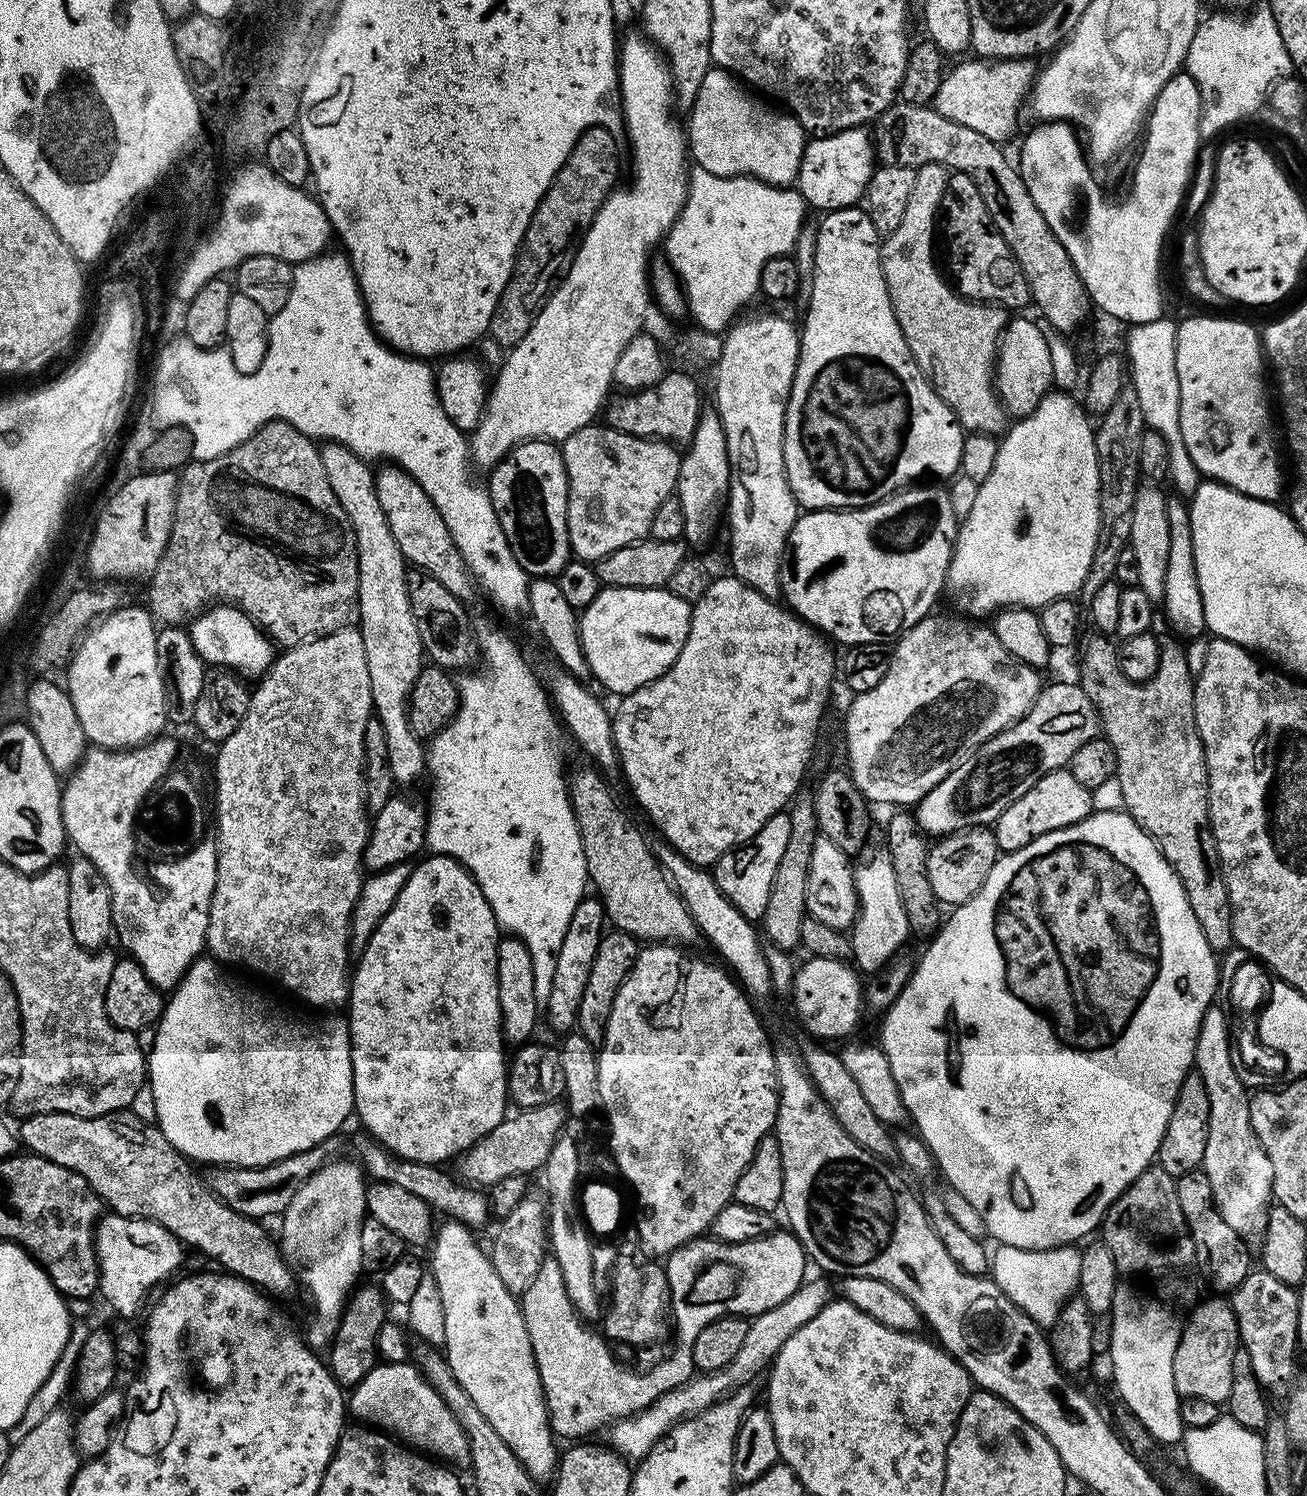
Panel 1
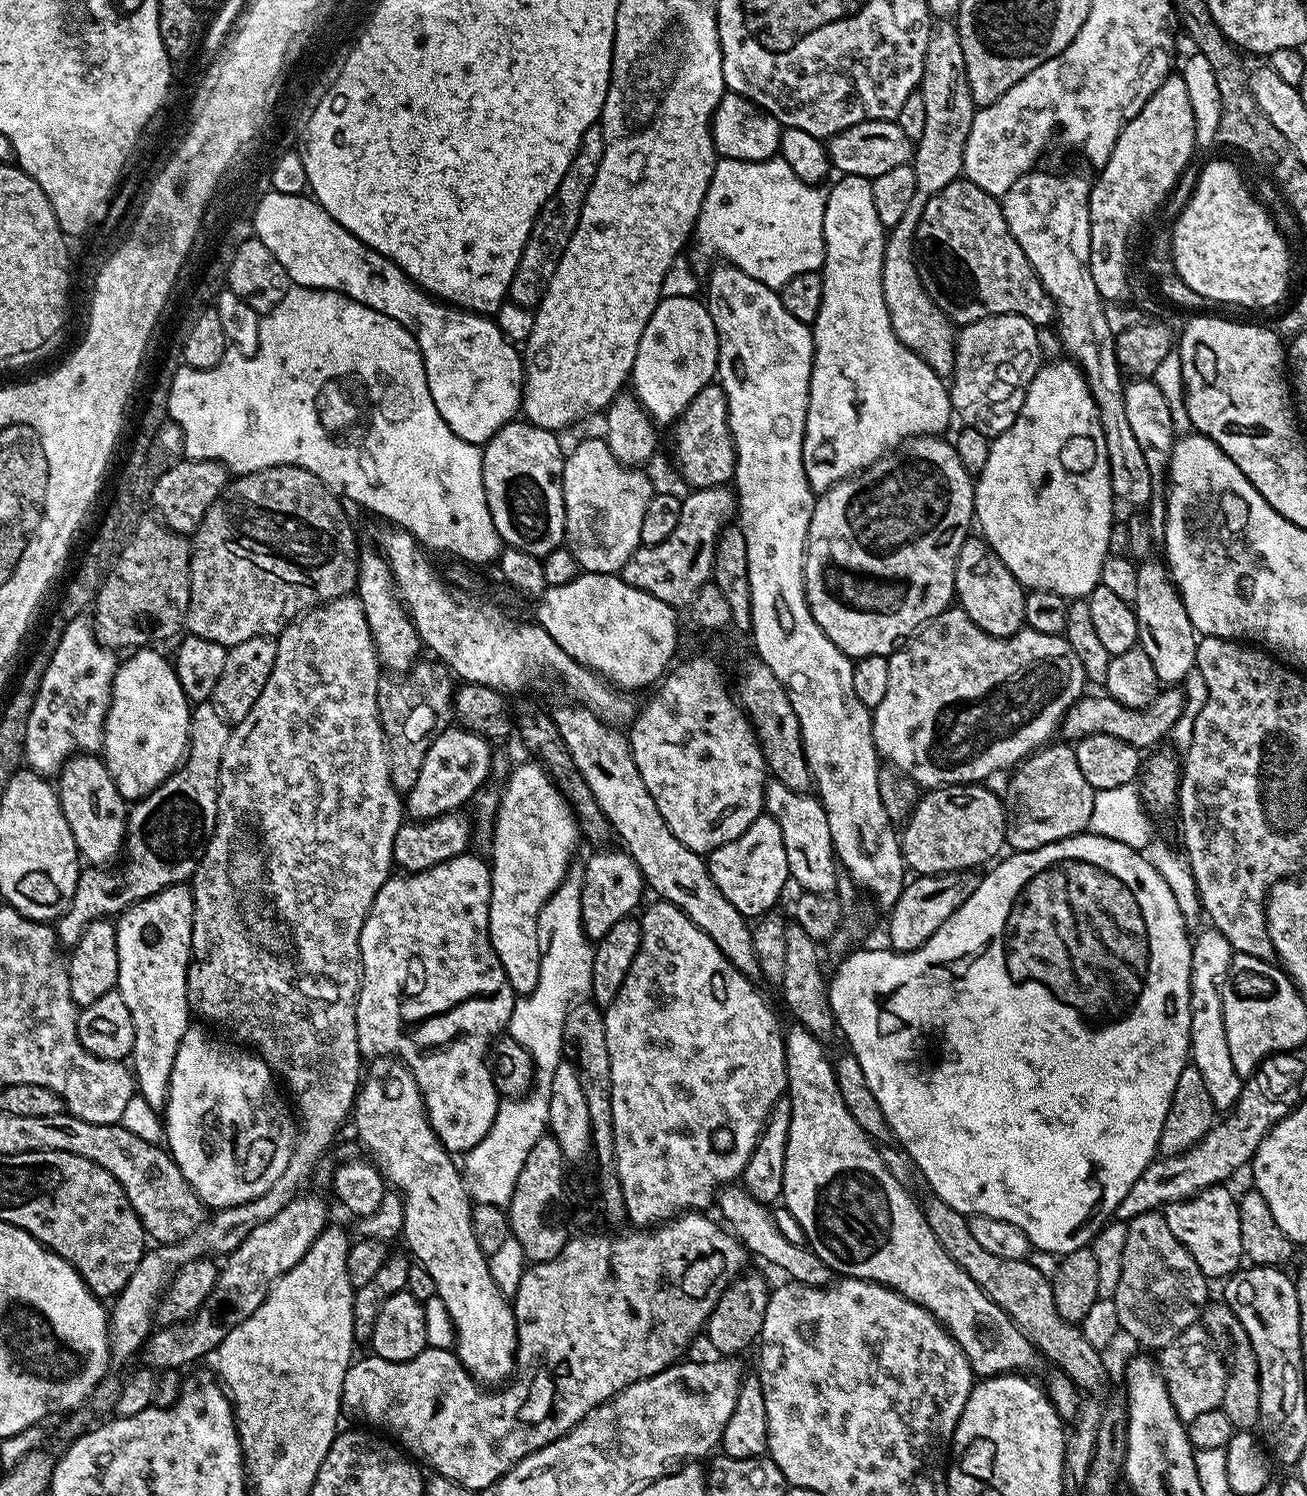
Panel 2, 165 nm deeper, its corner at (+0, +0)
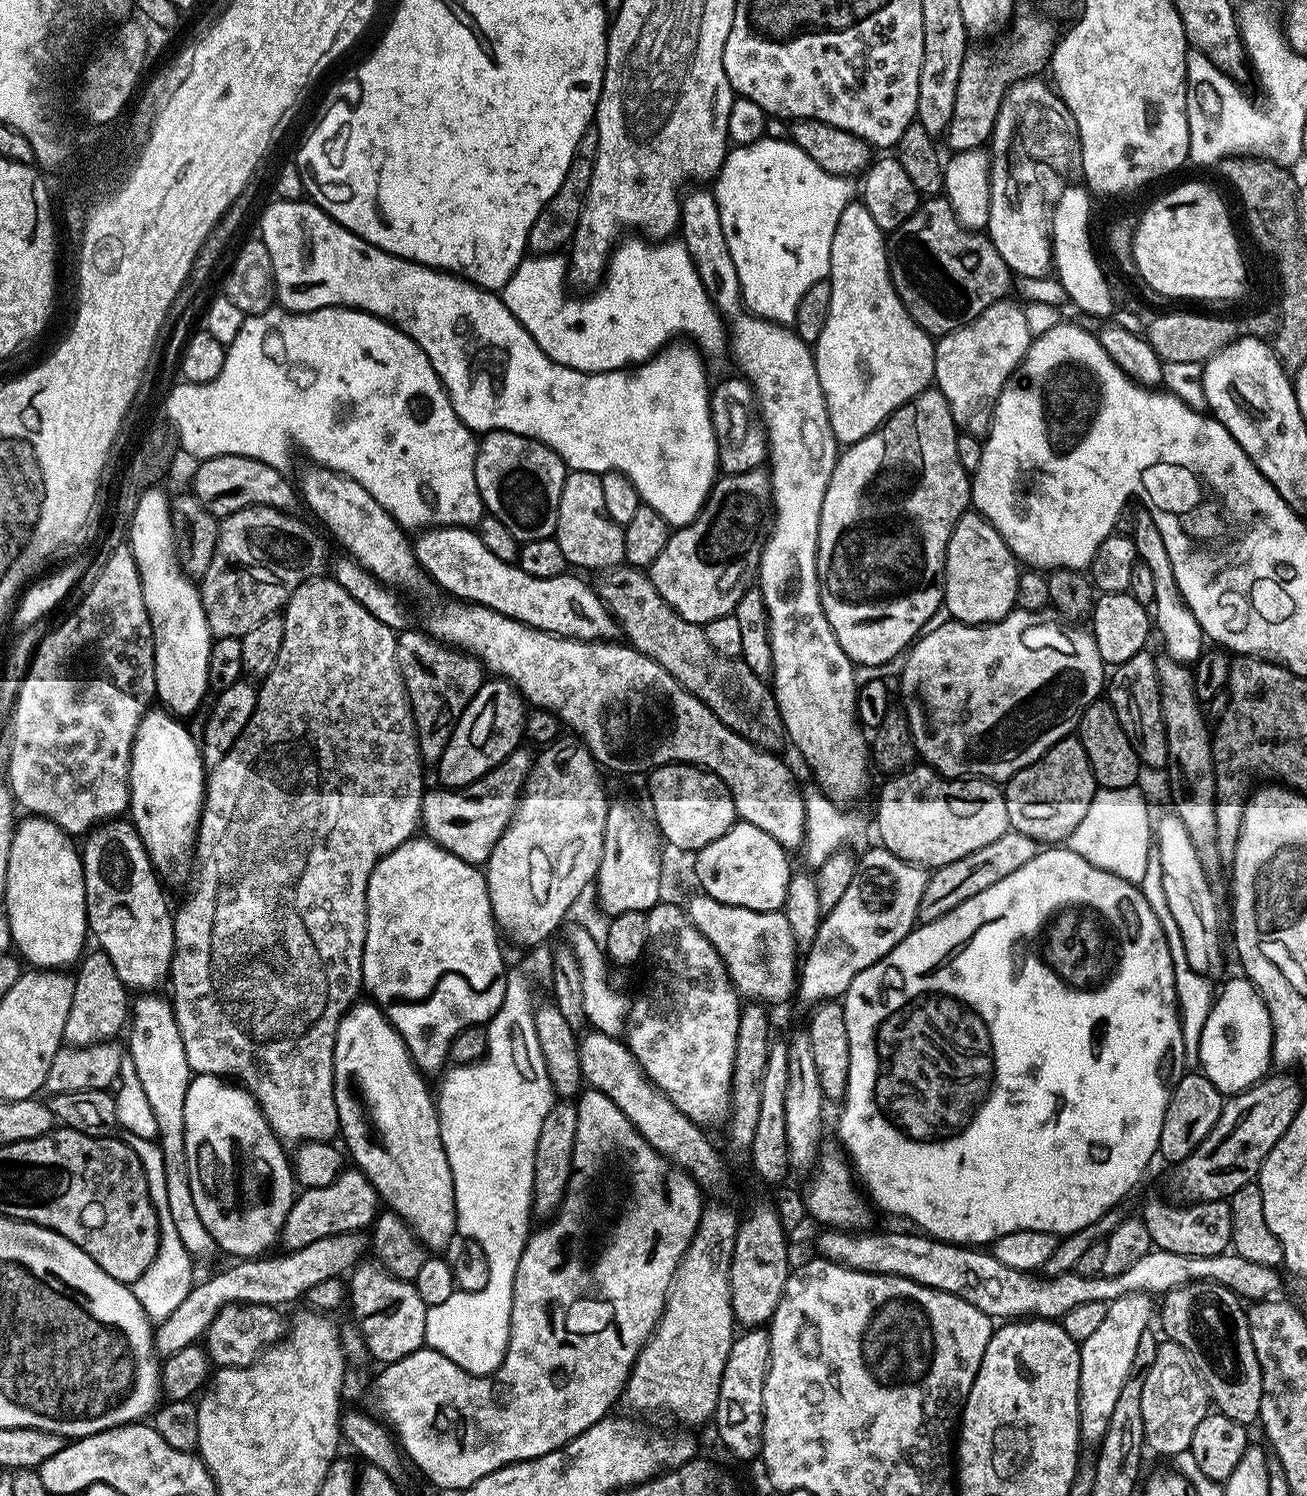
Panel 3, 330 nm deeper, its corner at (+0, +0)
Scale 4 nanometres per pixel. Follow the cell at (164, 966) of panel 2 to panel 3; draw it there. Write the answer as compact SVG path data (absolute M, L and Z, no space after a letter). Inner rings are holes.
M140 994L137 995L140 996L137 1000L135 997L130 1008L126 1052L130 1057L130 1067L138 1074L138 1082L142 1082L142 1090L146 1090L146 1102L150 1102L154 1122L158 1124L156 1135L164 1159L166 1203L170 1205L170 1214L174 1218L174 1230L178 1230L178 1238L182 1238L182 1246L186 1246L189 1256L199 1258L217 1255L214 1238L208 1233L206 1226L202 1226L202 1218L198 1218L198 1210L194 1207L194 1194L190 1194L184 1137L184 1103L190 1079L186 1050L182 1046L182 1034L178 1030L171 1003L165 997L163 1000L156 995L160 994Z

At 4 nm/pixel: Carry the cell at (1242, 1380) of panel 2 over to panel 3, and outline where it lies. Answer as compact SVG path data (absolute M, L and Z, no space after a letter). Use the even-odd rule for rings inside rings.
M1199 1280L1196 1284L1184 1284L1181 1288L1175 1288L1173 1292L1167 1293L1163 1300L1164 1310L1161 1314L1159 1311L1158 1314L1158 1320L1164 1323L1163 1335L1179 1344L1193 1340L1204 1351L1204 1356L1208 1359L1209 1366L1212 1367L1212 1380L1210 1376L1211 1403L1226 1418L1234 1418L1234 1422L1245 1426L1252 1426L1252 1423L1255 1425L1260 1419L1264 1383L1262 1382L1258 1354L1254 1354L1254 1342L1252 1341L1252 1331L1248 1325L1248 1313L1241 1297L1226 1286L1215 1284L1213 1280Z

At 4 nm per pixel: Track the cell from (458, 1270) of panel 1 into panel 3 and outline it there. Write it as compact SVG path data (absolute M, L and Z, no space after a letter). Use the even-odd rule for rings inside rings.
M357 1002L348 1009L348 1013L340 1020L340 1025L336 1031L336 1041L334 1042L334 1098L338 1106L338 1118L340 1119L339 1135L344 1136L343 1147L348 1147L347 1155L352 1155L351 1163L357 1169L363 1172L377 1192L379 1199L391 1211L400 1215L403 1220L408 1223L408 1227L412 1229L414 1235L419 1238L420 1243L428 1250L440 1250L436 1248L444 1248L451 1242L452 1236L457 1235L456 1231L456 1199L454 1198L454 1178L450 1174L450 1162L446 1162L446 1150L442 1146L442 1134L440 1133L440 1115L436 1112L436 1101L433 1093L428 1093L428 1084L422 1075L416 1063L413 1062L412 1056L408 1053L408 1048L404 1045L404 1039L396 1033L396 1028L388 1017L385 1016L377 1004L371 1002Z

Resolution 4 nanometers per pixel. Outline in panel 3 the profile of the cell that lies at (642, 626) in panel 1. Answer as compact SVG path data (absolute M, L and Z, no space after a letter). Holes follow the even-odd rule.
M429 528L417 536L420 537L415 537L414 540L416 561L431 576L437 589L444 591L445 588L449 597L493 608L495 612L513 616L515 620L557 636L593 642L608 642L619 637L619 625L613 619L612 613L601 602L591 585L586 586L582 579L572 576L576 574L567 572L554 578L534 578L534 574L526 574L526 570L522 570L515 563L498 558L498 554L490 554L479 531L472 528Z

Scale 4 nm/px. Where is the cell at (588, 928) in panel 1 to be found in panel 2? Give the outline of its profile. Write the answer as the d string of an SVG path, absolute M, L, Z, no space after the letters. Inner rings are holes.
M596 850L592 857L584 864L584 872L580 876L580 889L582 890L582 926L584 933L588 935L589 941L595 942L603 938L610 931L610 926L614 926L614 922L629 919L633 915L632 912L636 908L636 903L643 898L646 893L646 885L644 876L638 870L638 866L634 862L634 858L628 855L627 851L620 852L604 852L608 850Z

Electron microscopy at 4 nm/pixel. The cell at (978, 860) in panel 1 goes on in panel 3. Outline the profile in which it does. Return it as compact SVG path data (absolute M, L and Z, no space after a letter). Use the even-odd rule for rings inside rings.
M909 766L903 772L885 779L888 781L880 792L880 805L876 808L876 832L880 835L879 843L887 852L893 852L911 864L935 870L950 862L958 862L958 858L966 858L966 854L974 854L974 850L982 850L982 846L990 846L990 842L1009 832L1004 794L993 781L979 778L949 780L930 767L916 767Z

